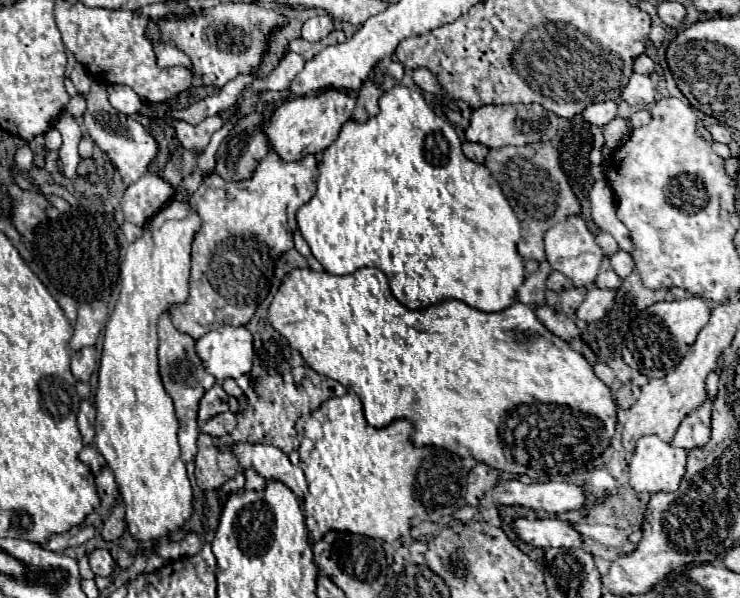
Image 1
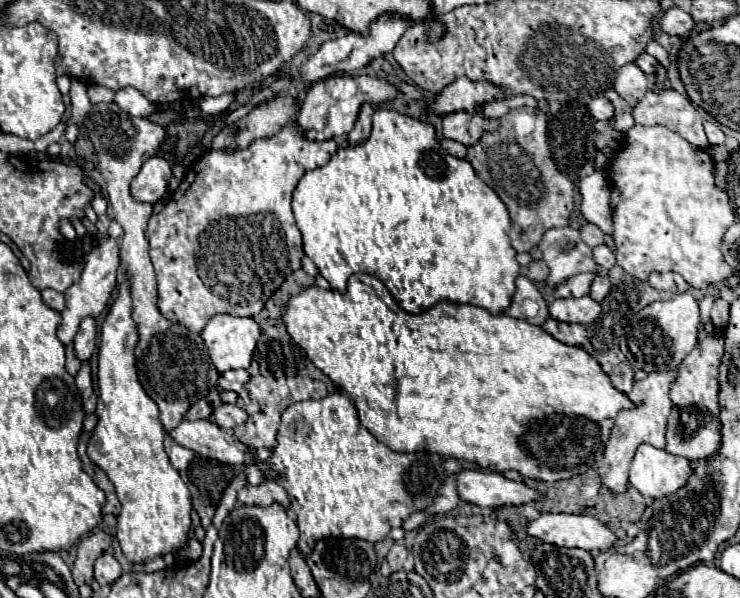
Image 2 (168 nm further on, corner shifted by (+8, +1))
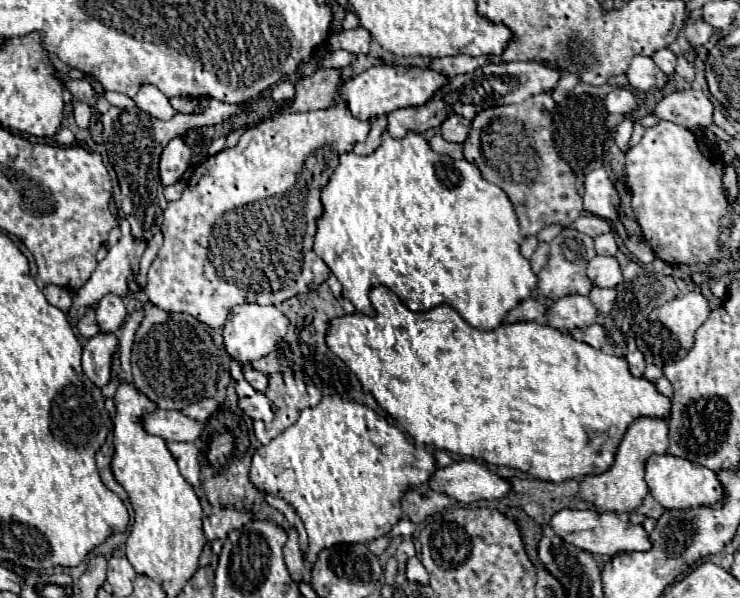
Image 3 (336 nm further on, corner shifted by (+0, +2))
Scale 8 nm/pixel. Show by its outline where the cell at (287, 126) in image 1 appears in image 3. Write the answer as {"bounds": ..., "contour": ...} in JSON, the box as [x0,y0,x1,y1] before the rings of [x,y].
{"bounds":[340,66,446,120],"contour":[[[372,66],[370,70],[364,70],[358,76],[348,78],[340,84],[340,100],[348,104],[348,110],[358,120],[370,120],[372,116],[390,114],[398,108],[408,106],[422,106],[430,100],[430,96],[446,84],[446,76],[440,72],[428,70],[428,68],[410,68],[410,66]]]}

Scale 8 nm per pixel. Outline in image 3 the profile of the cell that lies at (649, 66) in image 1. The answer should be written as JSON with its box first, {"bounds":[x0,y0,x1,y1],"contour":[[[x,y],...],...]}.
{"bounds":[652,48,676,76],"contour":[[[662,48],[662,50],[658,50],[654,56],[652,56],[652,60],[654,60],[654,64],[664,72],[664,74],[668,74],[668,76],[672,76],[674,74],[674,66],[676,66],[676,56],[668,50],[668,48]]]}

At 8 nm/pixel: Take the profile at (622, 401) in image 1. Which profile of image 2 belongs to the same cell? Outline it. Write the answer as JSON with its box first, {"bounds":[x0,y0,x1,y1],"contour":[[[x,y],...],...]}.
{"bounds":[610,361,634,393],"contour":[[[628,361],[618,363],[618,365],[612,369],[610,379],[612,379],[612,383],[616,385],[616,389],[620,389],[622,393],[630,393],[634,385],[634,369],[630,367]]]}

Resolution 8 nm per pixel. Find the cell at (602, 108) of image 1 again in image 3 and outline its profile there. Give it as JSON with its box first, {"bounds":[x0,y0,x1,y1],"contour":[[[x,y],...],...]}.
{"bounds":[604,88,638,114],"contour":[[[614,88],[614,90],[606,96],[604,104],[606,104],[608,114],[628,114],[628,112],[636,110],[638,100],[636,100],[636,96],[634,96],[630,90]]]}

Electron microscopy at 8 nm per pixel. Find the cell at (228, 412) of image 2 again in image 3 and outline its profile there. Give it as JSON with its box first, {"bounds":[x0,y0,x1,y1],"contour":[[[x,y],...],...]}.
{"bounds":[238,394,274,422],"contour":[[[256,394],[254,398],[242,398],[238,400],[238,408],[252,420],[264,420],[270,422],[274,418],[274,406],[264,394]]]}

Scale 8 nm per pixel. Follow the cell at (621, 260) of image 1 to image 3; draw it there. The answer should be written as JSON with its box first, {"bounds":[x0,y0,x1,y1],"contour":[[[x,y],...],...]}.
{"bounds":[594,234,618,256],"contour":[[[602,234],[602,236],[594,238],[594,246],[600,256],[616,256],[618,254],[618,244],[612,234]]]}

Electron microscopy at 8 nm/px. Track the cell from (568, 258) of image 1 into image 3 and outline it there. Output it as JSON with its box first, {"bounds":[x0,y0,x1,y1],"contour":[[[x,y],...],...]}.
{"bounds":[538,228,596,300],"contour":[[[564,228],[552,242],[550,242],[550,260],[548,266],[542,268],[538,274],[538,292],[550,300],[558,300],[560,296],[568,294],[588,294],[592,290],[590,280],[586,278],[588,260],[596,256],[594,240],[574,228]]]}

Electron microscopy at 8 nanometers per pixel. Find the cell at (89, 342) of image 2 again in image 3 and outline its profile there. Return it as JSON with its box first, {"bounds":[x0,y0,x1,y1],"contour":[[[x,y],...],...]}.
{"bounds":[94,294,126,334],"contour":[[[114,294],[104,296],[98,302],[94,312],[96,312],[96,324],[98,324],[100,332],[104,332],[104,334],[114,334],[126,318],[124,300],[120,296],[114,296]]]}

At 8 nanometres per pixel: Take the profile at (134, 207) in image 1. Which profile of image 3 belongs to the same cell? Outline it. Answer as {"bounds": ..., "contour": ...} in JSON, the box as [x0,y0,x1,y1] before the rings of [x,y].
{"bounds":[160,138,190,186],"contour":[[[182,138],[170,140],[160,156],[160,182],[164,186],[176,184],[186,172],[188,160],[190,160],[190,148],[182,142]]]}

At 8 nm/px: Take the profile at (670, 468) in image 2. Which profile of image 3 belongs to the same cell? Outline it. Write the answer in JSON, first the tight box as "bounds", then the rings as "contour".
{"bounds":[646,454,722,508],"contour":[[[652,454],[646,460],[646,484],[650,494],[664,508],[694,508],[704,504],[720,506],[722,502],[722,486],[710,468],[672,454]]]}

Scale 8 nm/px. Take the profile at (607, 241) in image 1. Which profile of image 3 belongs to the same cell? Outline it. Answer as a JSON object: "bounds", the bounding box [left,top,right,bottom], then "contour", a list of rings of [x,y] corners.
{"bounds":[572,214,612,238],"contour":[[[586,214],[586,216],[580,216],[574,224],[572,224],[574,230],[582,232],[582,234],[588,234],[592,238],[600,236],[600,234],[608,234],[612,232],[612,226],[608,220],[602,220],[598,216],[592,216],[592,214]]]}

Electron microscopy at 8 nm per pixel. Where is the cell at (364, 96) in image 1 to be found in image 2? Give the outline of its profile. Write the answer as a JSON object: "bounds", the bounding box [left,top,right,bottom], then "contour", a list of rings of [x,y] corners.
{"bounds":[348,105,374,145],"contour":[[[364,105],[364,107],[360,109],[358,121],[356,121],[354,129],[352,129],[350,135],[348,135],[350,145],[364,143],[364,141],[370,137],[370,131],[372,131],[372,113],[374,113],[374,107],[372,107],[372,105]]]}

